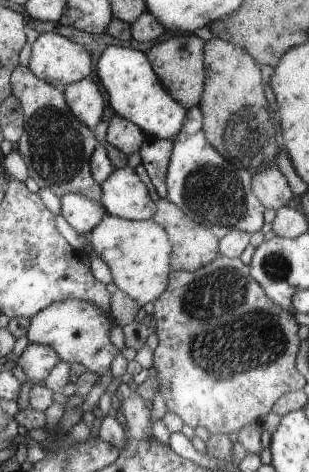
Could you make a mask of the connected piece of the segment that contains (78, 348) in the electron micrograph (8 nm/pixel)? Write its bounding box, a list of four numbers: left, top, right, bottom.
[27,300,121,380]

